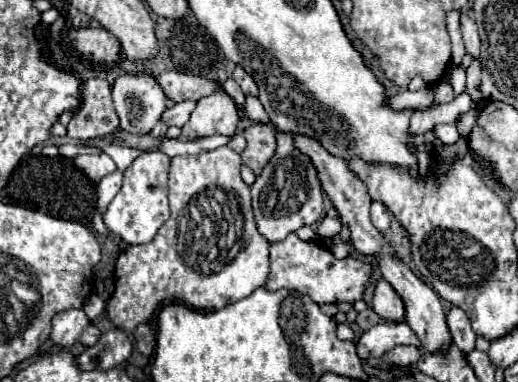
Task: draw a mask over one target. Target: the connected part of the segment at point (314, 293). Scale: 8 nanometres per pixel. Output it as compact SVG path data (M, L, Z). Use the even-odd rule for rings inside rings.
M290 233L284 241L270 245L270 273L268 273L266 289L278 291L284 287L284 289L292 289L298 293L308 293L312 301L316 301L318 305L340 303L340 301L354 303L362 297L370 271L372 271L372 265L362 263L354 259L352 255L340 261L320 243L300 241L296 233Z

